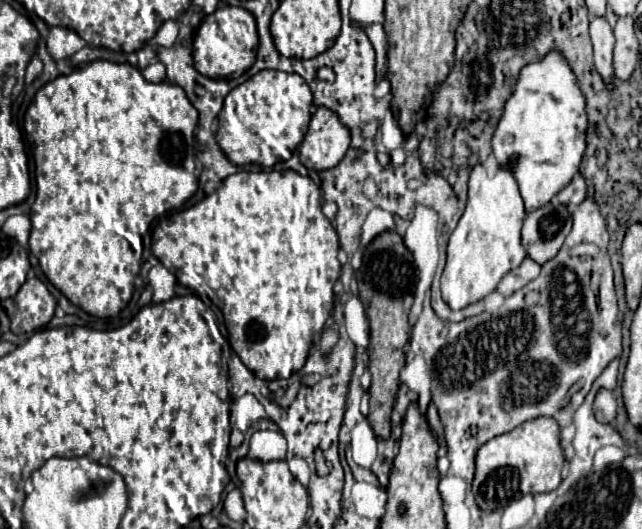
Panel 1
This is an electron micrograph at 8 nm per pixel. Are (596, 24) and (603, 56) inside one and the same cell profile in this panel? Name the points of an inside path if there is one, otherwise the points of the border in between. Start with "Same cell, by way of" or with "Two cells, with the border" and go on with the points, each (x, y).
Same cell, by way of (607, 46)

